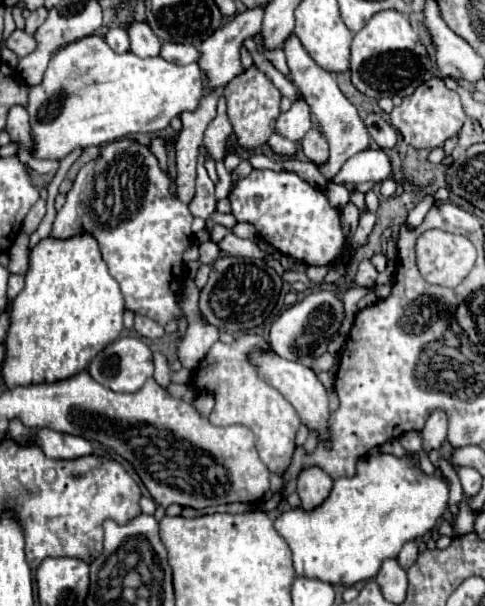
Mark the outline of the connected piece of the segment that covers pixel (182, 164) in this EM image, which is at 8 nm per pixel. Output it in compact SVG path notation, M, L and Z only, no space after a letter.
M207 88L207 94L199 108L195 112L183 112L183 128L177 138L177 196L181 202L189 204L195 196L195 166L197 166L197 154L199 146L203 144L203 134L209 122L215 118L215 106L217 106L217 90Z

